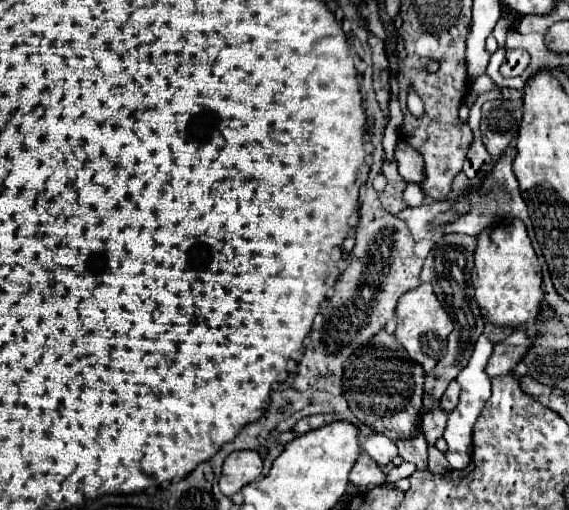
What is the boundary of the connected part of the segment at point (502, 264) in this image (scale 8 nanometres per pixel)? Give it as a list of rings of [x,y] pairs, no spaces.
[[[508,220],[492,228],[492,232],[478,234],[478,246],[474,252],[472,284],[476,288],[476,302],[488,322],[496,326],[522,326],[532,320],[542,306],[542,268],[532,242],[526,234],[526,226],[520,220]]]

